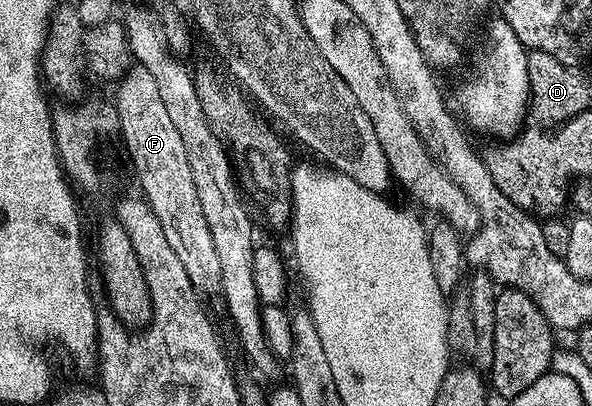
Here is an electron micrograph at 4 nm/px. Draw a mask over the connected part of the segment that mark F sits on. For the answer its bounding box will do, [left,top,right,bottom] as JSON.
[113,66,221,293]

